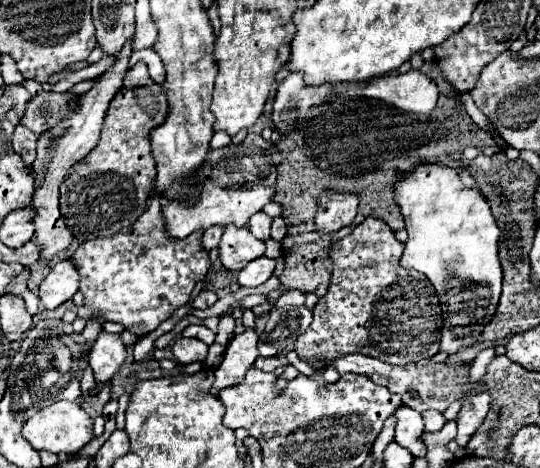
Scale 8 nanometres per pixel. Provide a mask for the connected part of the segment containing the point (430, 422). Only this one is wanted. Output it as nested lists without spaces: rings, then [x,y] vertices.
[[[426,410],[422,416],[424,416],[424,432],[438,432],[446,422],[446,418],[436,410]]]

